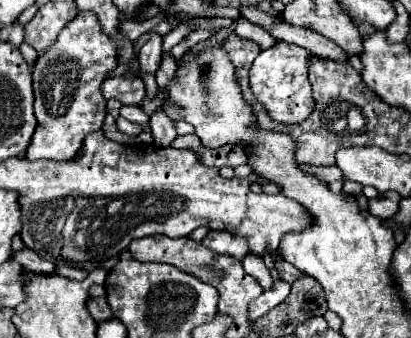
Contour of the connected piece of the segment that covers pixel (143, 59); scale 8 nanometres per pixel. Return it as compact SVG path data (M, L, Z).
M150 35L146 45L138 53L138 65L144 73L156 73L162 63L162 37Z

